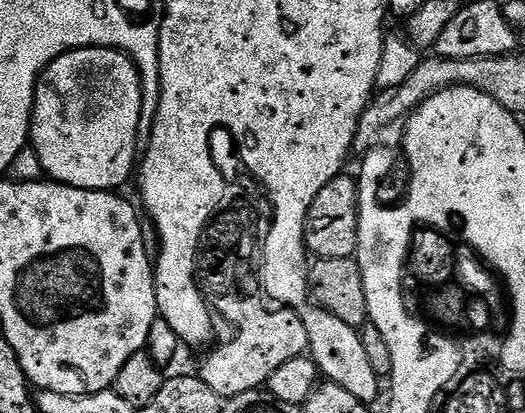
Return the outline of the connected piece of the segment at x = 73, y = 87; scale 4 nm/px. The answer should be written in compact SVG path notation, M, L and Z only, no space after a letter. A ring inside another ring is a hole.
M74 49L68 53L63 53L39 76L38 83L35 84L35 98L33 99L33 111L31 112L31 136L29 138L30 148L35 148L35 157L39 160L39 165L44 169L46 176L52 181L60 181L63 185L72 185L82 189L106 189L108 191L122 190L122 185L127 180L132 180L137 169L137 150L140 148L139 124L141 123L141 107L144 105L143 88L137 67L126 53L120 53L118 49Z

